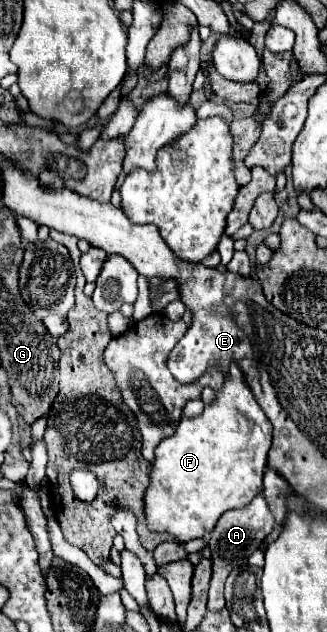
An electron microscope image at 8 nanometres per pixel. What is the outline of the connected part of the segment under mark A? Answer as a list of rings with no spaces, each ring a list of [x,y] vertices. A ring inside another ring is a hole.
[[[258,495],[250,505],[242,509],[234,509],[224,513],[214,531],[210,533],[208,549],[212,553],[212,579],[210,579],[210,595],[208,595],[208,609],[220,611],[224,607],[224,581],[230,575],[234,567],[240,567],[246,563],[246,559],[260,547],[260,543],[272,533],[274,529],[274,517],[264,501],[262,495]]]

